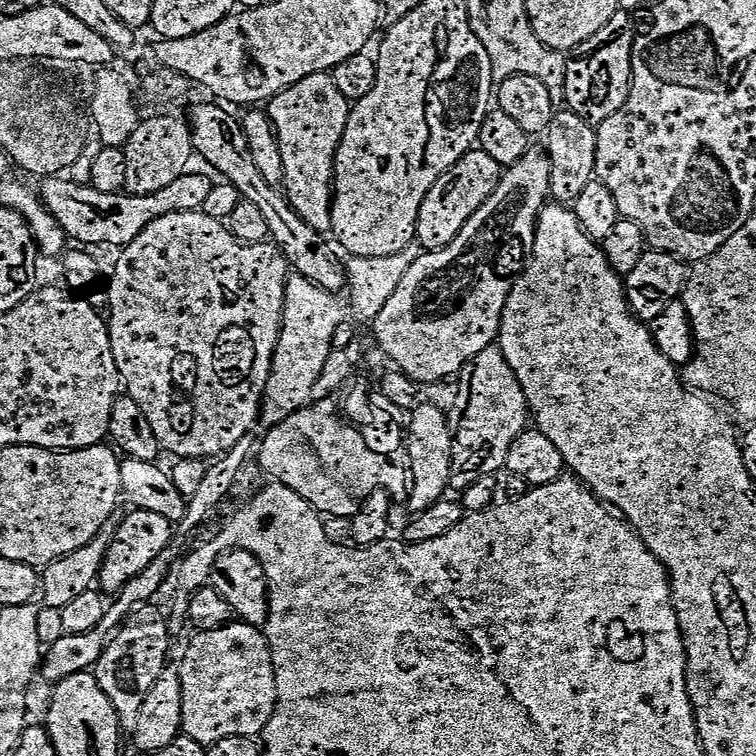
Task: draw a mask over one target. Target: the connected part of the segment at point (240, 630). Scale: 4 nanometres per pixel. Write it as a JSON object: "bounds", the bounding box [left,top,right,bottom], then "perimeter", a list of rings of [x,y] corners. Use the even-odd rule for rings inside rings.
{"bounds":[178,622,276,746],"perimeter":[[[243,622],[225,628],[196,632],[178,671],[182,682],[183,735],[211,746],[222,738],[259,737],[276,709],[276,667],[268,638],[259,627]]]}

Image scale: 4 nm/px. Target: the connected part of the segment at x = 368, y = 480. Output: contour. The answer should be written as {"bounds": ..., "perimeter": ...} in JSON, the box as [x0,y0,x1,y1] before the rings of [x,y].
{"bounds":[258,400,388,518],"perimeter":[[[318,400],[311,406],[290,414],[290,418],[286,418],[281,424],[271,425],[267,429],[268,433],[259,441],[258,459],[260,458],[261,466],[272,475],[269,477],[275,483],[294,490],[294,494],[312,504],[325,517],[351,518],[375,492],[380,491],[376,487],[376,480],[384,480],[384,476],[388,476],[388,468],[384,468],[384,460],[376,460],[376,456],[372,456],[372,452],[364,448],[364,440],[356,436],[356,427],[338,415],[337,401],[335,404],[332,400]]]}

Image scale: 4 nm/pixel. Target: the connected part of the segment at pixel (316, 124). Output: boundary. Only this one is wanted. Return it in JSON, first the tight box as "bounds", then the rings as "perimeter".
{"bounds":[266,74,352,234],"perimeter":[[[321,74],[302,78],[300,84],[290,86],[286,91],[275,96],[266,108],[270,117],[275,136],[279,140],[280,155],[283,158],[284,173],[289,180],[290,188],[286,197],[297,214],[315,231],[324,234],[332,227],[332,198],[334,195],[334,179],[336,154],[344,137],[348,115],[352,113],[352,104],[348,97],[342,94],[340,83],[335,75]]]}

